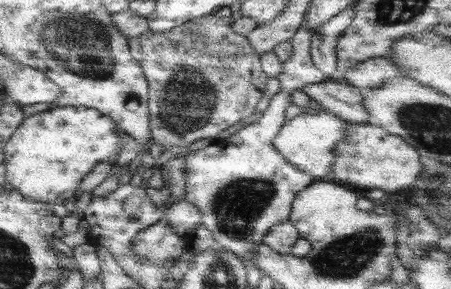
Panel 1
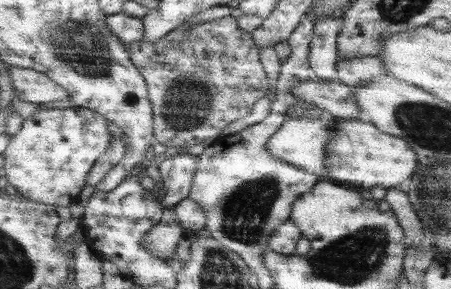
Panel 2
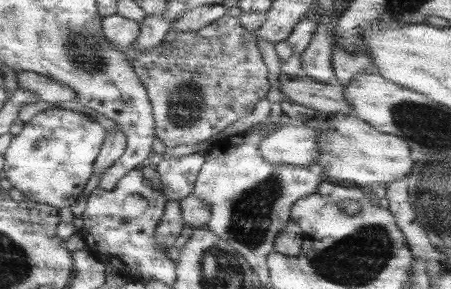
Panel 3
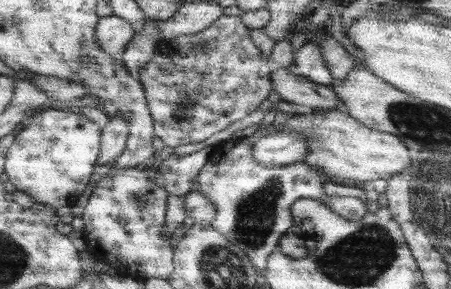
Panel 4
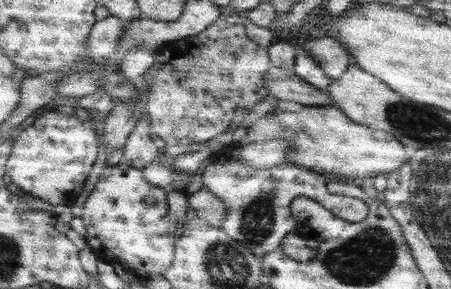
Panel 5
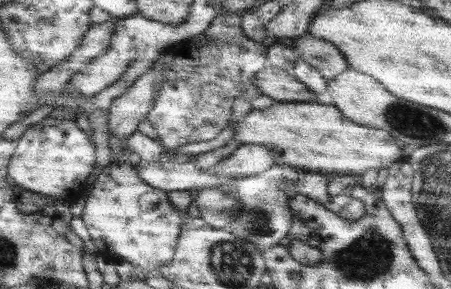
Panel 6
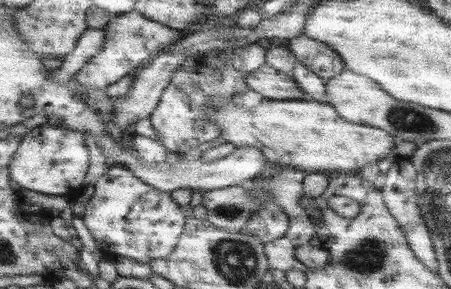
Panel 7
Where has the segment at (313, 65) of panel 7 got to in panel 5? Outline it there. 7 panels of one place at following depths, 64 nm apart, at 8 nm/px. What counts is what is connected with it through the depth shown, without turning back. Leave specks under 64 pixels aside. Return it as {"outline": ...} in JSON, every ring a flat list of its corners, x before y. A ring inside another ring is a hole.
{"outline":[[331,36,309,40,303,44,303,50,307,50,317,60,317,64,325,70,325,74,333,80,339,80,353,66,347,48,341,46,337,38]]}

